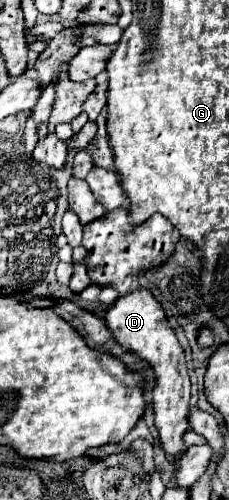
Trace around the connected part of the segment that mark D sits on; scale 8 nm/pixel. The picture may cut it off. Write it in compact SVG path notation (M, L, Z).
M138 289L130 295L120 297L108 311L106 311L106 325L112 331L114 339L130 353L138 355L142 361L146 361L154 369L156 385L152 389L152 405L154 405L154 423L158 429L158 437L162 443L162 449L166 451L166 457L170 461L176 461L182 453L186 453L184 445L184 433L188 431L188 403L190 403L190 377L186 371L186 359L184 351L178 345L178 339L168 325L168 319L158 305L158 301L152 297L150 291Z

